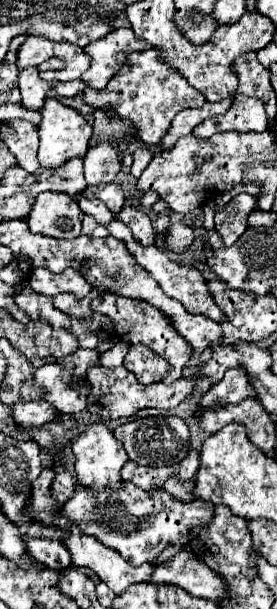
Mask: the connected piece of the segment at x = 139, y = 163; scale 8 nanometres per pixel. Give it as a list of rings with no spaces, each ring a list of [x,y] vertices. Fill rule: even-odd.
[[[139,146],[139,148],[133,152],[133,166],[131,166],[131,174],[133,174],[135,178],[139,178],[139,176],[141,176],[141,172],[145,170],[145,166],[151,162],[151,158],[153,158],[151,150],[149,150],[147,146]]]

